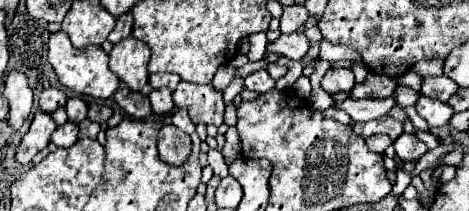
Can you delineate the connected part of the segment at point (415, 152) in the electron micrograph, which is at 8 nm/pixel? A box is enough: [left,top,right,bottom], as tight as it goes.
[394,132,426,160]

